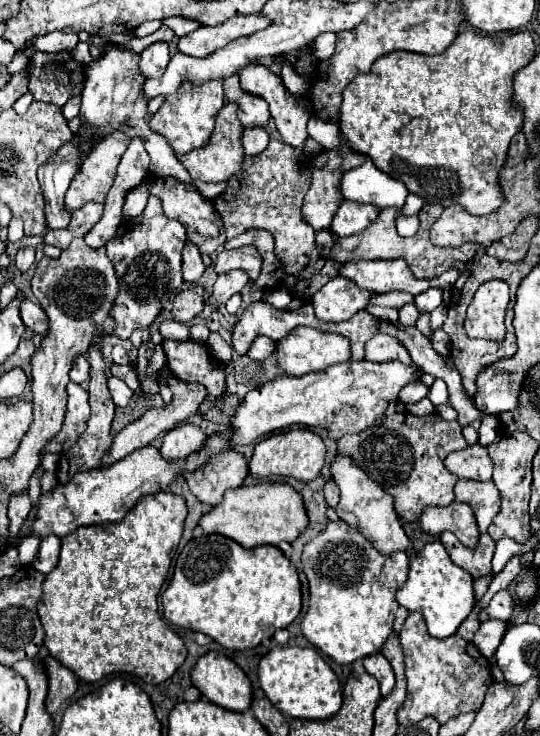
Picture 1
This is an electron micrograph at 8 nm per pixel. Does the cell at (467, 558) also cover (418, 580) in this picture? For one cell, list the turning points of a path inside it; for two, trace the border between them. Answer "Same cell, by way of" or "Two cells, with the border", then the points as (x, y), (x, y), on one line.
Two cells, with the border (438, 540), (441, 540), (444, 548), (447, 549), (451, 561), (454, 561), (455, 565), (465, 569), (475, 578)

